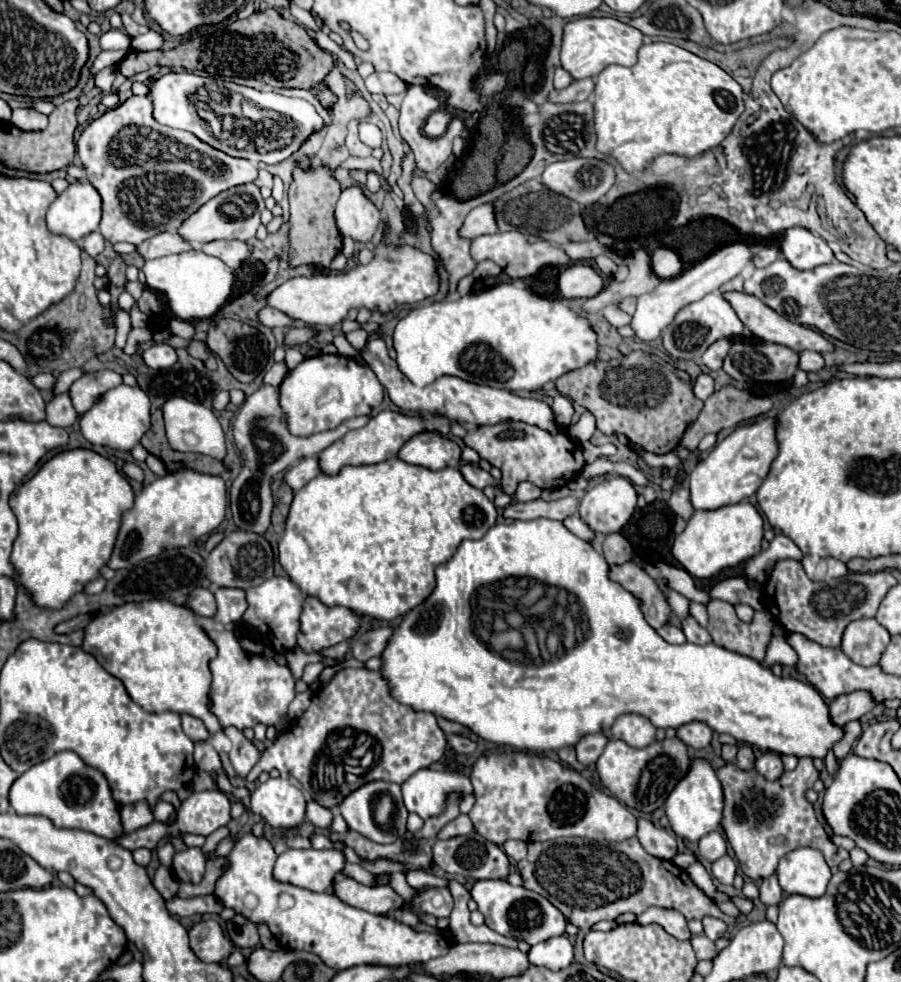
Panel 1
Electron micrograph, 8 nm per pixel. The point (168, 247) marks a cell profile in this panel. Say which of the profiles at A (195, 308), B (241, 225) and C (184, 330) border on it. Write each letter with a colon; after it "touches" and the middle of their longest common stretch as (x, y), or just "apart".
A: touches (168, 254)
B: touches (186, 239)
C: apart

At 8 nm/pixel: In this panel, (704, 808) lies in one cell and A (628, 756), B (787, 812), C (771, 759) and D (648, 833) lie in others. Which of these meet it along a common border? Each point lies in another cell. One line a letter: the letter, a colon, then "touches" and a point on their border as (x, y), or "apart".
A: touches (676, 783)
B: touches (722, 800)
C: apart
D: touches (673, 833)

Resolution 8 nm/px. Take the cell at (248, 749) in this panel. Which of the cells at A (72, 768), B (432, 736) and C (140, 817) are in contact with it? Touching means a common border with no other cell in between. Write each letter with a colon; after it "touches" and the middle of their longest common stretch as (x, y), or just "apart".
A: apart
B: touches (254, 764)
C: apart

